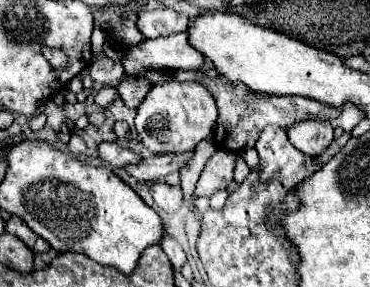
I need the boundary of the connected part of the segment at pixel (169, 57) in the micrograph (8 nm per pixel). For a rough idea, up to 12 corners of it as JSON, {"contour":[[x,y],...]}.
{"contour":[[187,33],[143,39],[121,59],[131,77],[199,69]]}

